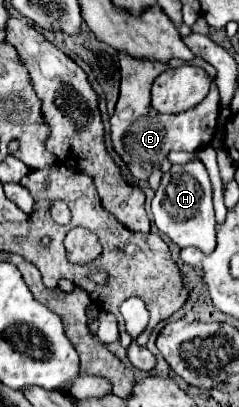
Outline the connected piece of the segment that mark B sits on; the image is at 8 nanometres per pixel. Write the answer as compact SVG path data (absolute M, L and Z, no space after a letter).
M119 52L119 68L121 68L121 92L119 102L115 106L115 114L111 116L111 140L117 154L127 162L129 172L135 180L147 180L151 172L167 160L171 150L181 152L197 152L205 148L213 140L217 116L219 116L219 90L215 82L211 82L207 98L203 98L195 108L179 112L179 114L159 114L151 106L151 84L155 76L159 76L169 66L183 66L183 60L169 60L169 62L149 62L137 60L125 52Z

